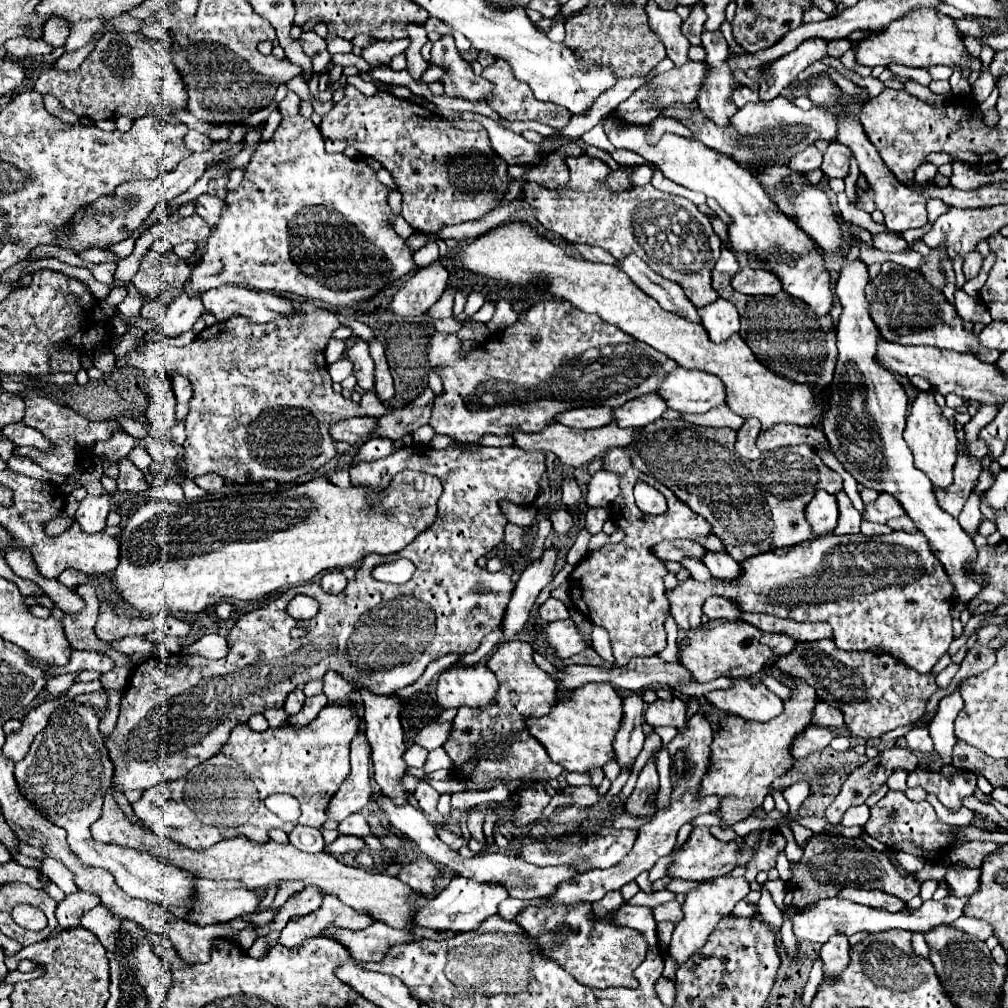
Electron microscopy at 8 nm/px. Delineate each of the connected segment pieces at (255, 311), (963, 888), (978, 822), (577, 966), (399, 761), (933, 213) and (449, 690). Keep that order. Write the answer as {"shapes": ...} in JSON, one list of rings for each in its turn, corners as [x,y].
{"shapes":[[[[220,286],[216,290],[210,290],[202,296],[202,304],[206,310],[210,310],[218,320],[228,320],[232,316],[246,316],[252,322],[270,322],[282,316],[292,314],[292,300],[274,296],[272,292],[256,292],[242,286]]],[[[946,866],[944,880],[954,888],[954,896],[972,896],[974,892],[978,892],[978,876],[980,870]]],[[[974,812],[974,820],[970,824],[966,824],[966,826],[974,826],[974,828],[978,828],[982,832],[996,832],[1000,824],[996,820],[992,820],[990,816],[986,816],[986,814]]],[[[542,904],[528,906],[524,912],[516,916],[516,922],[524,928],[528,936],[536,940],[550,960],[556,960],[564,970],[568,970],[576,982],[588,988],[632,988],[634,986],[634,970],[644,962],[646,956],[646,940],[640,932],[632,928],[620,928],[612,924],[612,916],[602,922],[588,918],[590,904]]],[[[362,688],[360,690],[362,696],[362,704],[364,704],[364,722],[366,722],[366,738],[370,742],[370,758],[374,764],[374,780],[378,784],[378,788],[394,802],[394,804],[406,804],[408,802],[408,792],[404,790],[404,786],[400,784],[402,776],[406,774],[408,766],[402,758],[402,754],[406,752],[404,746],[404,732],[400,726],[400,700],[396,696],[374,696],[370,690]]],[[[930,200],[930,202],[928,202],[928,224],[934,224],[936,218],[938,218],[940,214],[944,214],[948,208],[950,208],[950,206],[944,204],[944,202],[940,202],[940,200]]],[[[484,664],[452,666],[440,674],[436,696],[442,708],[486,708],[492,704],[498,680]]]]}

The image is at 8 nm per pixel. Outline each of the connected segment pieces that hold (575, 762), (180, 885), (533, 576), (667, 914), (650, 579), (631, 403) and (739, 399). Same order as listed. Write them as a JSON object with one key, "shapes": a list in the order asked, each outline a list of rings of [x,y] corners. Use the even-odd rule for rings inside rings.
{"shapes":[[[[584,684],[576,690],[572,690],[570,698],[558,700],[552,706],[552,712],[548,712],[546,716],[528,718],[526,728],[528,728],[530,736],[540,740],[540,744],[546,748],[552,762],[564,766],[568,772],[586,772],[588,766],[592,766],[592,764],[604,766],[608,760],[614,760],[612,742],[614,742],[616,732],[620,730],[620,722],[622,722],[622,698],[620,698],[620,694],[608,684]]],[[[68,700],[62,708],[54,710],[48,718],[48,726],[36,734],[30,752],[24,756],[24,760],[16,762],[16,782],[20,786],[20,792],[44,814],[48,816],[48,820],[60,828],[64,828],[68,832],[68,844],[70,850],[80,856],[80,860],[84,860],[90,866],[98,866],[108,870],[114,878],[116,884],[130,896],[134,898],[144,898],[144,900],[152,900],[160,906],[180,906],[180,908],[188,908],[192,910],[192,880],[196,878],[196,874],[178,868],[170,862],[166,862],[160,856],[152,856],[148,852],[136,852],[130,848],[120,848],[116,844],[96,844],[96,840],[90,834],[90,826],[100,818],[100,808],[102,808],[102,798],[110,788],[112,782],[112,774],[114,774],[114,766],[108,760],[108,750],[104,746],[102,734],[98,730],[100,718],[96,718],[94,710],[90,706],[84,704],[76,704],[74,700]]],[[[548,546],[542,554],[540,560],[536,560],[530,568],[526,568],[518,580],[518,586],[512,592],[510,604],[506,608],[504,620],[502,620],[502,628],[504,640],[514,638],[526,624],[530,608],[534,606],[534,600],[538,598],[538,594],[552,584],[554,580],[554,562],[558,556],[558,546]]],[[[672,900],[672,902],[666,902],[666,904],[660,904],[656,908],[652,908],[652,914],[654,914],[654,920],[656,922],[662,922],[662,920],[670,920],[670,922],[680,922],[682,920],[682,906]]],[[[614,448],[612,452],[604,454],[602,470],[614,472],[620,476],[620,494],[610,506],[610,518],[616,522],[620,530],[624,530],[624,540],[620,544],[604,544],[602,548],[586,554],[574,572],[568,578],[570,584],[570,598],[574,606],[596,626],[602,626],[610,634],[610,644],[616,656],[616,664],[624,666],[634,656],[652,656],[664,650],[666,646],[666,632],[664,620],[670,614],[666,588],[664,588],[664,574],[668,572],[656,556],[650,554],[650,546],[664,538],[692,538],[696,534],[708,536],[710,524],[696,512],[692,512],[684,502],[672,496],[672,490],[662,486],[653,476],[644,478],[642,472],[630,466],[630,456],[624,448]],[[642,480],[660,494],[664,494],[668,510],[660,516],[650,516],[640,512],[634,504],[634,484]]],[[[644,394],[636,400],[628,400],[628,404],[622,404],[620,408],[614,408],[612,420],[620,428],[640,428],[658,420],[666,408],[668,406],[658,394]]],[[[514,222],[498,226],[496,230],[488,232],[486,236],[480,236],[472,244],[456,248],[448,258],[462,270],[500,278],[526,288],[536,280],[548,282],[544,294],[564,298],[582,312],[598,314],[604,322],[614,324],[632,338],[656,348],[682,368],[704,370],[718,376],[726,388],[726,404],[742,418],[758,418],[762,422],[762,428],[770,428],[778,422],[812,426],[812,420],[822,418],[826,410],[826,394],[816,400],[808,384],[792,384],[772,374],[754,358],[746,342],[740,340],[740,334],[732,334],[722,344],[710,342],[708,332],[700,324],[662,310],[654,298],[646,296],[640,288],[636,288],[636,284],[632,284],[630,278],[616,266],[592,264],[588,260],[582,260],[580,256],[568,256],[558,246],[540,238],[530,224]]]]}

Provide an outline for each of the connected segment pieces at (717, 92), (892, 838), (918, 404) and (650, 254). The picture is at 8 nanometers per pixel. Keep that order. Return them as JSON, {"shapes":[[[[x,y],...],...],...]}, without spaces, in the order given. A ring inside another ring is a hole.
{"shapes":[[[[720,30],[702,32],[702,48],[706,50],[704,64],[708,64],[708,76],[704,76],[704,84],[700,84],[698,104],[712,122],[726,126],[730,116],[736,112],[736,106],[728,102],[734,86],[734,78],[728,68],[730,50]]],[[[890,790],[874,808],[870,808],[870,820],[864,824],[864,832],[872,838],[882,840],[890,850],[908,852],[924,858],[926,862],[942,860],[942,850],[948,850],[960,840],[956,826],[942,824],[928,802],[912,802],[904,796],[904,792],[896,790]]],[[[920,392],[912,402],[910,416],[904,430],[904,440],[914,454],[916,466],[932,480],[934,488],[948,488],[952,484],[952,468],[956,462],[956,430],[954,424],[942,414],[932,392]]],[[[568,156],[566,166],[570,170],[570,180],[564,188],[558,188],[550,194],[544,192],[542,186],[538,186],[536,182],[526,182],[524,184],[524,200],[534,208],[536,212],[536,220],[550,232],[560,234],[562,238],[570,240],[570,242],[584,242],[590,246],[600,246],[606,252],[610,252],[616,260],[622,260],[628,254],[636,254],[640,256],[654,272],[658,272],[660,276],[676,282],[682,286],[682,290],[686,292],[686,296],[690,298],[690,302],[696,308],[702,308],[710,302],[714,302],[718,298],[718,294],[712,288],[712,278],[710,272],[720,256],[722,250],[722,242],[720,238],[714,234],[710,220],[698,212],[698,208],[680,196],[672,196],[672,194],[664,194],[654,190],[650,184],[648,186],[634,186],[630,190],[624,192],[610,192],[602,178],[610,172],[610,168],[592,156],[578,156],[572,158]]]]}

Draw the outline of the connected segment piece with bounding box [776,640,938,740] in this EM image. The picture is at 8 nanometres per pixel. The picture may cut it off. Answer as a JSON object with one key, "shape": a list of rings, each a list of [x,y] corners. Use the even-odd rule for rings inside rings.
{"shape":[[[834,640],[796,644],[796,650],[776,662],[776,668],[812,684],[818,698],[840,708],[850,732],[864,740],[880,738],[884,732],[898,726],[918,722],[926,712],[928,698],[938,690],[932,672],[920,674],[898,660],[892,660],[888,654],[874,656],[872,652],[846,652],[840,650]]]}

